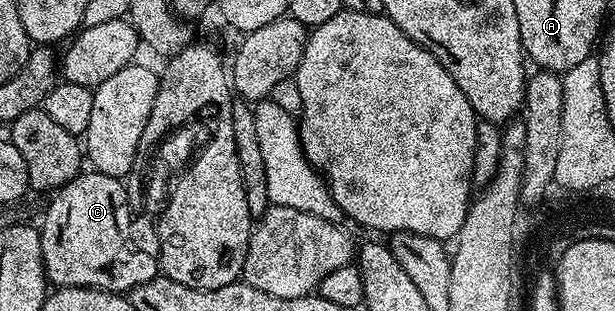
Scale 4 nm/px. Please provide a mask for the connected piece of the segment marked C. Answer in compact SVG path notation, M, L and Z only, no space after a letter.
M83 171L49 198L50 206L42 217L40 232L42 262L51 286L102 289L106 293L126 295L140 283L159 276L157 256L149 257L130 242L132 206L127 186L122 184L119 178Z

